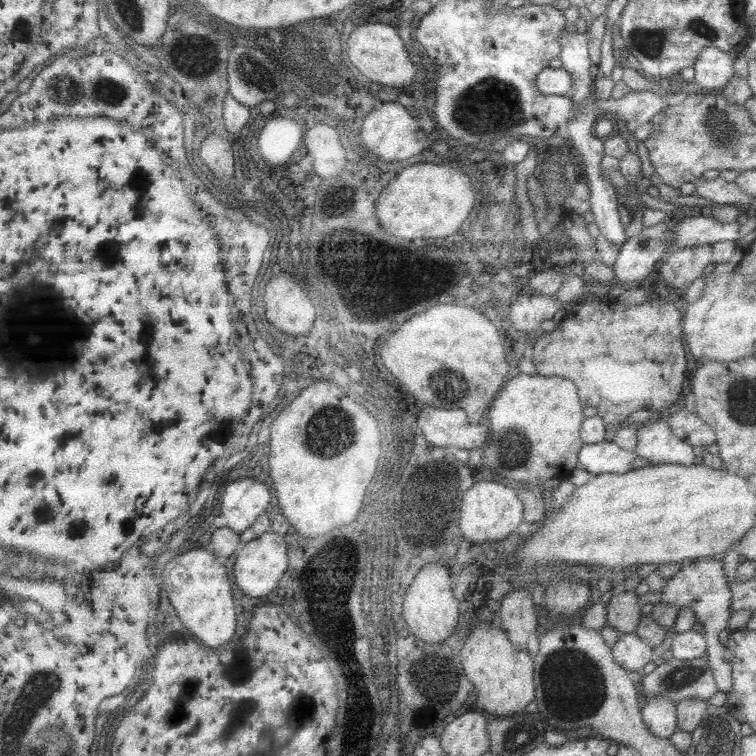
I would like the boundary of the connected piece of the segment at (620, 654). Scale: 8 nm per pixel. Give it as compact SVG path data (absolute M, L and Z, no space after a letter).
M620 633L615 644L610 647L613 660L628 673L635 670L644 672L651 666L654 659L652 647L647 646L634 633Z

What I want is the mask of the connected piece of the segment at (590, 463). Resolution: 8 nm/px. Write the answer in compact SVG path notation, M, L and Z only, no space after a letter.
M610 438L597 443L583 443L577 454L577 468L592 475L623 474L630 471L634 452L623 451Z

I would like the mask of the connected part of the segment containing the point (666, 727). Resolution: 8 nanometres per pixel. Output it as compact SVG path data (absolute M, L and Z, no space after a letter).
M663 695L646 702L640 713L647 730L657 738L669 738L677 729L676 705Z

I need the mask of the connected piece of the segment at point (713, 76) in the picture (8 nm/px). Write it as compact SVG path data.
M712 46L702 48L693 63L692 83L705 93L717 93L734 75L734 59L725 52Z

